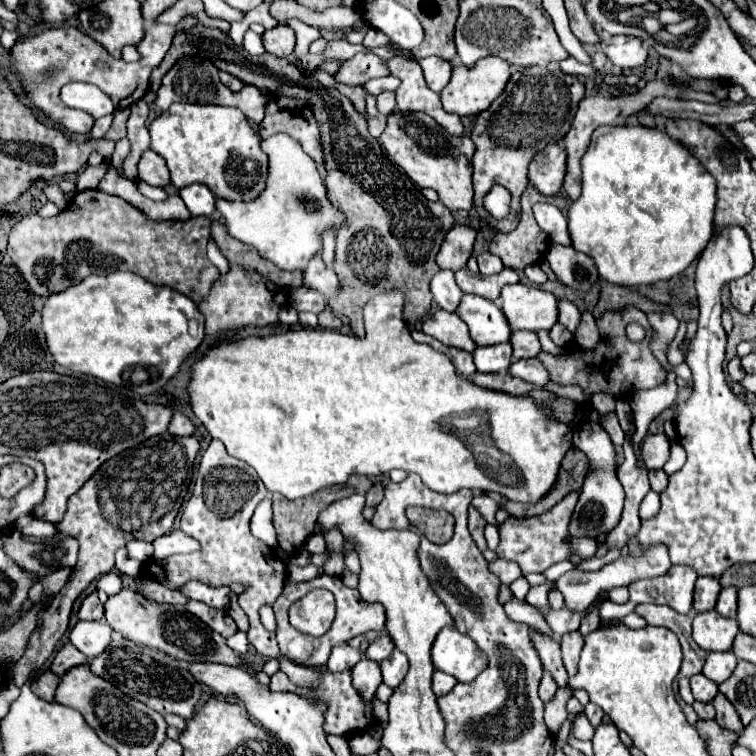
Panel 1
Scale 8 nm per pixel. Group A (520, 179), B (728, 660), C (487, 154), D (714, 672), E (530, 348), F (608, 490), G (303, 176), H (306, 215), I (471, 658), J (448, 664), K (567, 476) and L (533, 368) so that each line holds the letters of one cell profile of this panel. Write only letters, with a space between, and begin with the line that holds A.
A C
B D
E
F
G H
I J
K
L

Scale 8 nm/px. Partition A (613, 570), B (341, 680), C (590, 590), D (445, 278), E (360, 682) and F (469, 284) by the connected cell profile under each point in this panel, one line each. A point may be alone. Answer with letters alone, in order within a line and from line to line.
A C
B
D
E
F

